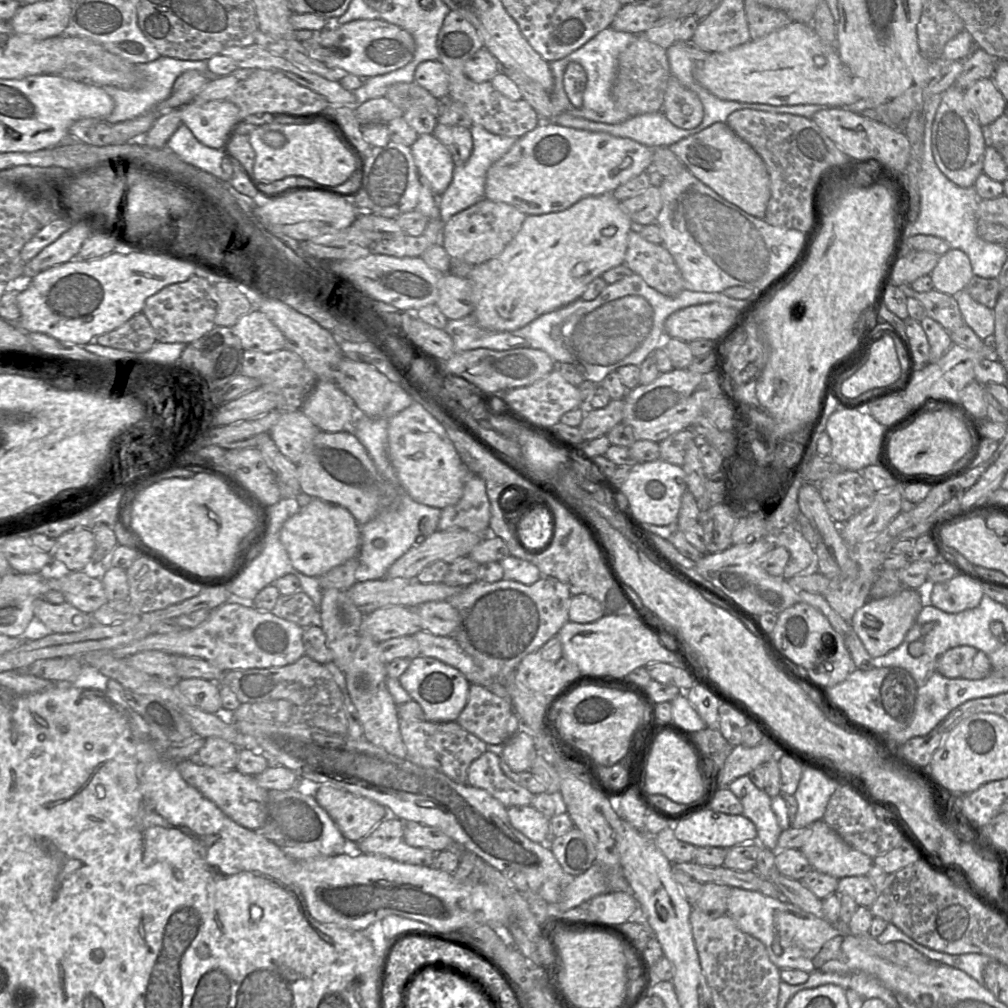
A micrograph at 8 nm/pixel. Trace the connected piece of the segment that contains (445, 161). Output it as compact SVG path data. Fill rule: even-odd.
M432 134L418 135L410 148L419 174L435 195L443 194L451 183L455 167L448 149Z

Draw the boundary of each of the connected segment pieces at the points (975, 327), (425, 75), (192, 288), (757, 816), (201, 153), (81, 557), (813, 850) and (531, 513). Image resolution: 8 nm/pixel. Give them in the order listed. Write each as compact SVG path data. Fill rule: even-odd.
M965 290L953 295L958 303L964 323L981 339L990 341L994 333L993 309L975 301Z
M425 61L415 70L414 82L439 100L448 99L449 75L439 61Z
M194 274L188 280L169 285L148 298L142 313L149 320L157 342L189 344L216 327L219 308L220 298L213 281Z
M748 775L737 778L728 788L742 803L742 814L756 826L756 842L762 848L778 851L777 843L783 830L772 810L771 797L764 790L757 788Z
M181 124L168 140L166 147L182 161L193 165L222 180L230 178L223 172L221 163L223 154L220 149L213 149L198 141L191 130Z
M74 529L56 539L52 555L70 571L82 571L92 558L95 547L94 534L90 529Z
M823 819L814 822L811 826L811 835L801 847L801 852L809 861L814 870L830 875L837 879L868 874L873 859L848 845Z
M525 501L526 508L519 513L518 522L514 519L514 530L524 543L527 549L539 551L548 543L552 532L551 516L546 507L542 504L528 504Z

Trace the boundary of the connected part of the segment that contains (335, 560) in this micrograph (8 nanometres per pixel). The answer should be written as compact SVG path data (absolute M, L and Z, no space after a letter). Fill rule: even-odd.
M313 498L283 524L280 541L297 571L309 577L319 578L358 556L361 546L361 526L347 509Z

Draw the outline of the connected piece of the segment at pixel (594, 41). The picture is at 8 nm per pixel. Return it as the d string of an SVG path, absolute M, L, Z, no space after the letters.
M609 26L567 56L568 62L562 66L562 78L570 62L579 63L587 75L582 106L580 108L572 106L567 113L575 117L605 124L618 124L632 117L616 106L611 95L611 89L617 73L618 57L634 41L636 35L638 34L617 31Z

